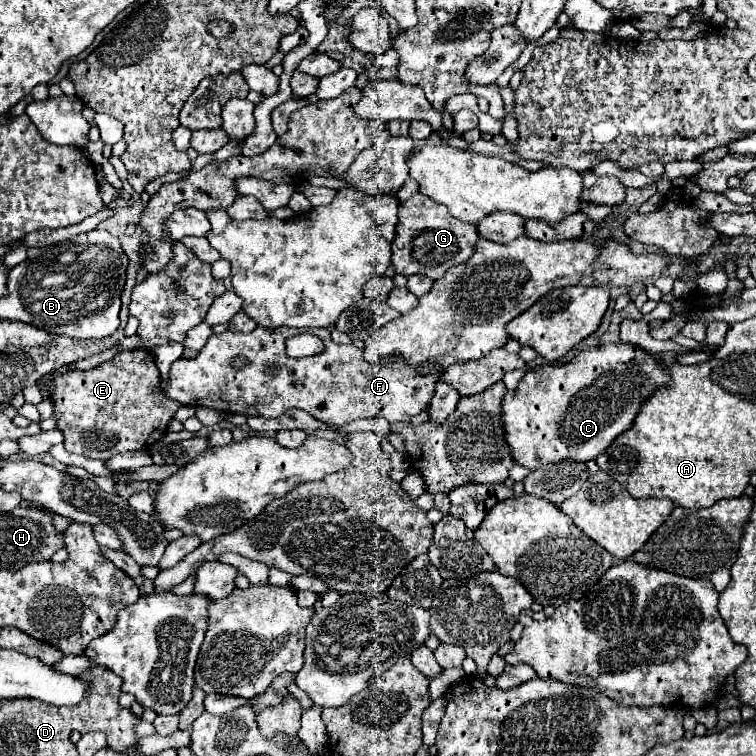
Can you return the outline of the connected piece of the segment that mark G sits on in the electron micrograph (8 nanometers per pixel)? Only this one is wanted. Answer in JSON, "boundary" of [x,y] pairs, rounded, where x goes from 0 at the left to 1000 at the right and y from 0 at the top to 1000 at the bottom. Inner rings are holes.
{"boundary":[[[546,257],[541,265],[528,270],[528,294],[525,294],[525,315],[520,320],[517,349],[528,362],[560,362],[570,370],[586,368],[586,362],[618,347],[628,331],[628,320],[634,315],[634,304],[623,294],[610,294],[591,283],[589,272],[570,267],[562,257]]]}

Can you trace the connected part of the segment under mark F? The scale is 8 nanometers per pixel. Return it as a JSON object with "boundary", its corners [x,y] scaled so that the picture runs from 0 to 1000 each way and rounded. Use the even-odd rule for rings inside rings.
{"boundary":[[[340,431],[329,442],[306,439],[306,437],[300,437],[295,442],[279,442],[274,455],[266,460],[266,466],[258,474],[231,476],[226,484],[226,495],[224,495],[224,511],[218,511],[216,505],[210,511],[224,526],[229,526],[239,534],[247,534],[247,537],[274,537],[274,540],[300,545],[300,548],[351,550],[351,553],[366,553],[380,540],[398,540],[425,558],[440,558],[448,563],[454,563],[464,556],[493,553],[493,550],[507,550],[512,558],[541,558],[549,548],[560,545],[567,537],[567,532],[575,521],[575,508],[581,505],[581,495],[586,492],[586,487],[581,481],[570,479],[567,495],[557,495],[560,484],[541,481],[533,474],[520,474],[507,481],[488,481],[483,476],[478,460],[472,460],[467,455],[443,455],[438,450],[438,439],[433,434],[409,434],[406,439],[425,447],[425,452],[430,455],[430,463],[425,468],[393,474],[393,476],[382,474],[377,468],[377,450],[385,444],[393,444],[396,434],[372,431],[364,439],[356,439],[353,434]],[[311,471],[327,474],[329,481],[321,489],[311,489],[306,484],[306,476]]]}

